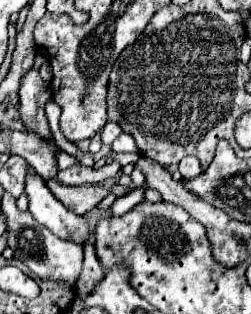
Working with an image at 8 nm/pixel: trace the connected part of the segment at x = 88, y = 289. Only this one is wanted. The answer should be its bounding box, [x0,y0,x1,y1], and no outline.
[76,242,104,296]

